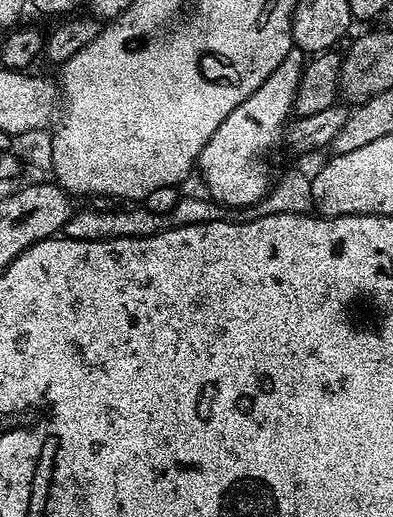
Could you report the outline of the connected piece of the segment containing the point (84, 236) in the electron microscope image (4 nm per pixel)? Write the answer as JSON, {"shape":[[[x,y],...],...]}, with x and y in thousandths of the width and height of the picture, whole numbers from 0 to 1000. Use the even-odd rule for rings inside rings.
{"shape":[[[461,377],[433,412],[394,412],[369,404],[364,395],[356,393],[338,395],[333,400],[295,402],[305,404],[214,404],[206,412],[204,406],[186,410],[168,437],[170,456],[201,466],[277,466],[280,462],[310,462],[313,458],[379,458],[412,449],[417,443],[565,427],[575,420],[573,398],[519,377],[511,377],[511,381]]]}

